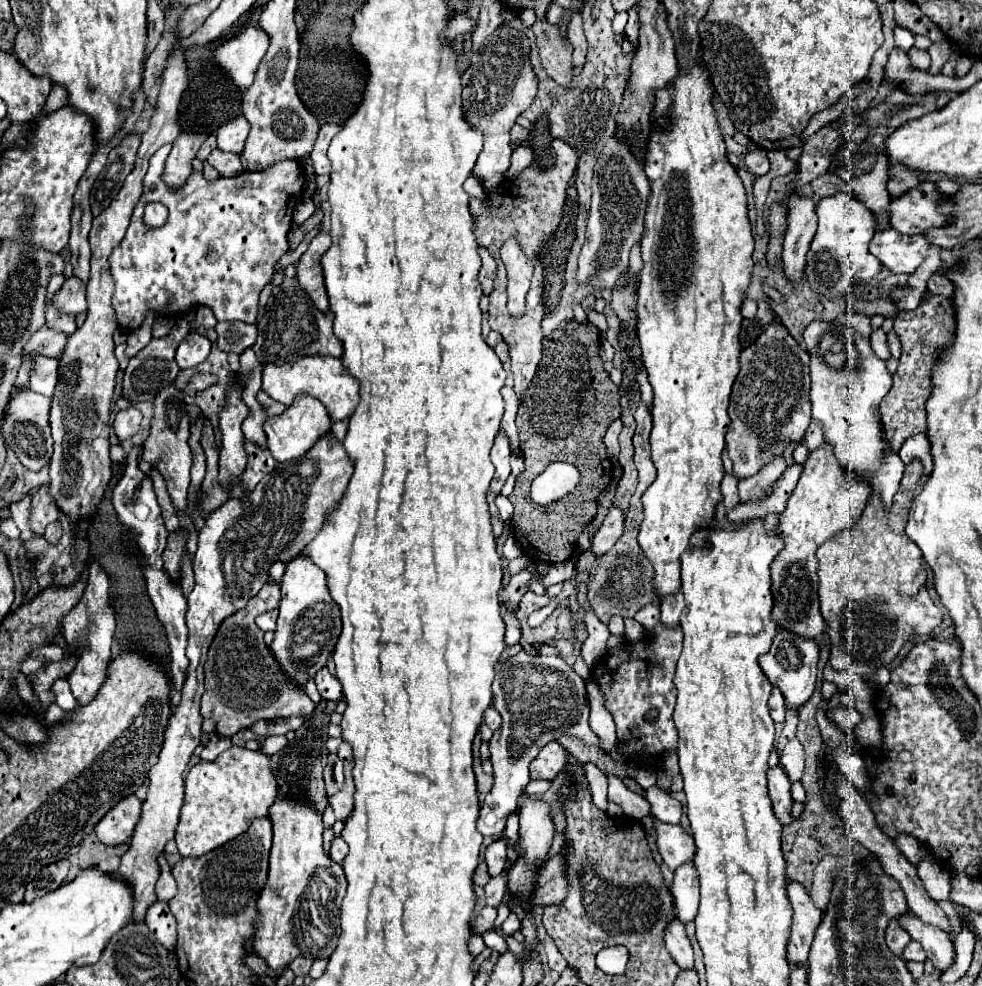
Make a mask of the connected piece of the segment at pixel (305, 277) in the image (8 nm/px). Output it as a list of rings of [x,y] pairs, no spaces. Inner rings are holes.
[[[320,232],[318,236],[314,236],[308,250],[300,256],[300,262],[296,264],[298,284],[302,284],[302,288],[306,288],[306,294],[310,294],[312,302],[322,312],[328,312],[328,296],[326,296],[326,288],[324,288],[320,258],[330,248],[330,244],[332,244],[330,234]]]

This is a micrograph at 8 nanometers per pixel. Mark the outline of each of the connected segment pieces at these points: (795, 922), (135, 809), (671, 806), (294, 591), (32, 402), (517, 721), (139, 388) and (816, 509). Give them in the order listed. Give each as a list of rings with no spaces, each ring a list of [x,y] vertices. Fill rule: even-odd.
[[[786,880],[786,894],[790,896],[794,908],[788,938],[788,960],[794,964],[806,964],[814,930],[822,920],[822,910],[814,906],[814,902],[808,896],[808,890],[804,886],[798,886],[798,882]]]
[[[134,794],[126,796],[94,828],[98,840],[108,846],[118,846],[118,844],[128,842],[134,834],[134,826],[138,824],[140,812],[142,812],[142,802]]]
[[[652,786],[646,790],[646,800],[650,804],[652,814],[666,824],[680,824],[682,818],[682,804],[672,798],[668,792],[660,790],[658,786]]]
[[[298,554],[286,564],[282,576],[282,598],[280,598],[280,616],[276,626],[276,638],[272,642],[272,652],[276,654],[282,670],[298,684],[306,684],[308,676],[314,676],[322,668],[336,646],[340,636],[340,610],[338,604],[330,598],[326,586],[326,574],[310,562],[310,556]]]
[[[30,388],[12,390],[10,402],[2,418],[2,436],[6,440],[6,446],[14,450],[20,462],[30,470],[40,470],[42,466],[48,464],[52,456],[52,436],[50,436],[48,412],[50,412],[50,398],[36,394]]]
[[[520,652],[508,660],[500,660],[496,664],[492,692],[496,698],[494,708],[502,714],[504,722],[490,740],[494,784],[492,790],[486,794],[478,820],[478,830],[486,838],[492,838],[504,830],[506,816],[516,810],[518,798],[530,782],[528,766],[538,756],[544,744],[566,736],[576,738],[586,746],[596,746],[600,752],[604,752],[602,740],[588,726],[590,708],[586,700],[584,678],[576,674],[560,656],[532,658],[526,652]]]
[[[180,320],[168,336],[164,338],[152,338],[152,342],[142,348],[134,358],[130,358],[128,362],[128,368],[124,372],[124,380],[122,380],[122,392],[120,396],[132,404],[136,402],[148,402],[148,400],[154,400],[156,392],[160,388],[166,388],[170,382],[176,380],[178,376],[178,364],[174,360],[174,354],[176,354],[176,348],[180,346],[180,342],[186,338],[186,334],[190,332],[190,324],[186,320]]]
[[[822,444],[818,450],[810,452],[800,480],[786,502],[786,510],[780,516],[780,524],[776,534],[784,540],[784,548],[772,562],[772,596],[774,608],[772,618],[776,620],[778,628],[790,630],[806,640],[824,642],[824,620],[820,616],[818,604],[818,562],[816,550],[842,530],[848,530],[852,524],[858,522],[866,502],[868,502],[870,488],[858,480],[852,472],[842,470],[838,460],[832,454],[828,444]]]

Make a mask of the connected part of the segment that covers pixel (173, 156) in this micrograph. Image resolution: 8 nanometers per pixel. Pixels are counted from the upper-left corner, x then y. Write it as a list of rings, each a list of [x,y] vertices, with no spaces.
[[[182,130],[178,134],[174,148],[166,160],[166,170],[164,170],[164,178],[166,178],[164,182],[168,186],[172,186],[172,188],[182,186],[182,182],[192,172],[192,160],[194,160],[194,156],[204,140],[206,140],[206,136],[198,134],[198,132]]]

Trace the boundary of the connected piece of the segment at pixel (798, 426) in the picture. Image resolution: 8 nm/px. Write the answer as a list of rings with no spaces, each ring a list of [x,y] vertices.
[[[770,322],[760,338],[742,350],[740,374],[730,396],[730,428],[726,448],[734,462],[738,480],[758,474],[776,456],[782,456],[786,446],[804,440],[810,426],[810,356],[788,334],[780,322]]]

